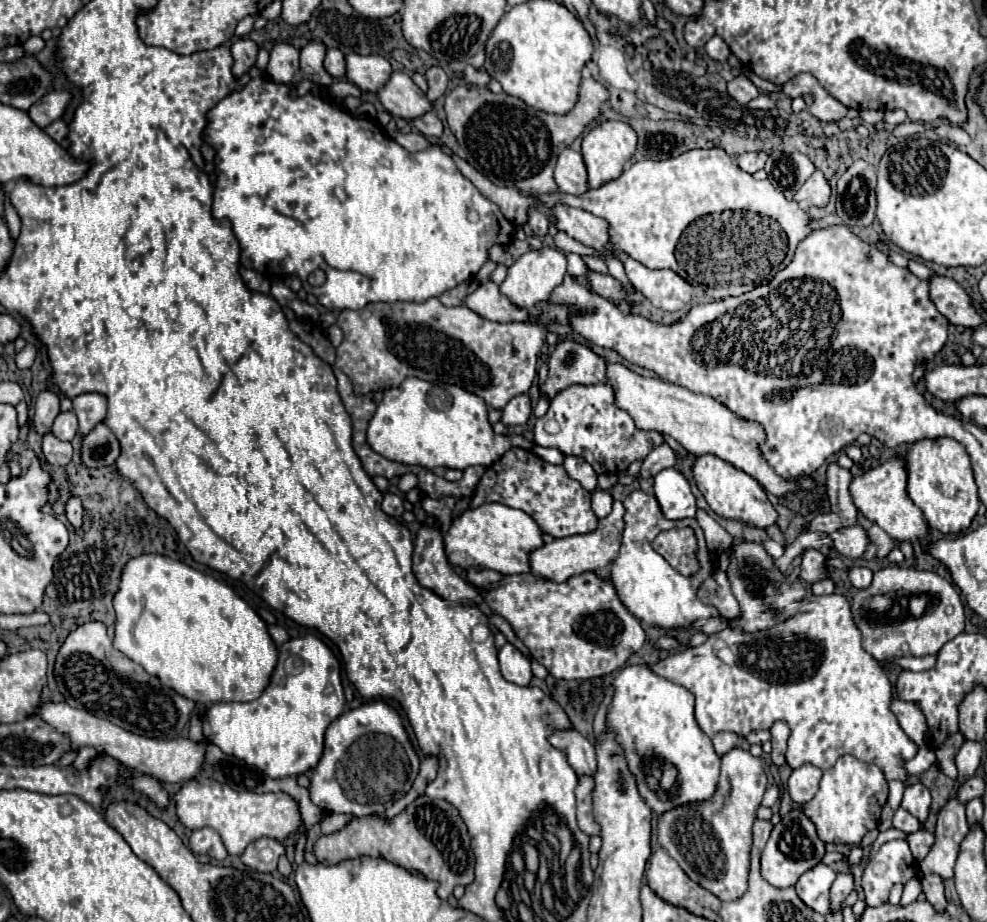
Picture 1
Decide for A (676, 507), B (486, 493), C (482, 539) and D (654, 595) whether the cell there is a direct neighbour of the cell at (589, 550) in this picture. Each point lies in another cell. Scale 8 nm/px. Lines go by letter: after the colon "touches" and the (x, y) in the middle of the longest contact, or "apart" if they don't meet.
A: apart
B: touches (579, 534)
C: touches (531, 552)
D: touches (621, 535)

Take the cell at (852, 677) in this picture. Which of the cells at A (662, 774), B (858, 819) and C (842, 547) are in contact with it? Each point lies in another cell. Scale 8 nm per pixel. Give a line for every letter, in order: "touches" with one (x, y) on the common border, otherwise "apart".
A: touches (687, 690)
B: touches (861, 760)
C: apart

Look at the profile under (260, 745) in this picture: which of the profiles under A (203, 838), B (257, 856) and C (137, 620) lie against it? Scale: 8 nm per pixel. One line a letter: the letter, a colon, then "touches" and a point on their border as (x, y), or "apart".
A: apart
B: apart
C: touches (258, 696)

